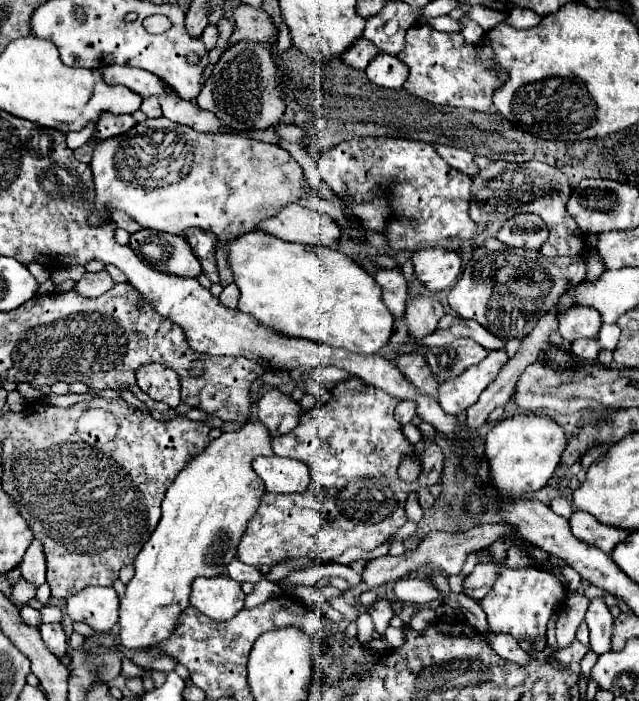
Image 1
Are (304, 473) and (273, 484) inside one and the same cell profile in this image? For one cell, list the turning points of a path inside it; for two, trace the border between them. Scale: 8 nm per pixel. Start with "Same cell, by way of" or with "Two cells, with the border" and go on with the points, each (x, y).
Same cell, by way of (290, 483)

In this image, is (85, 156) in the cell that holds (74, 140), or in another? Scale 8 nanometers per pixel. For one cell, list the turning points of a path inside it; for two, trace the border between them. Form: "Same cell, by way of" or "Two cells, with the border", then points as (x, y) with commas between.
Two cells, with the border (73, 151), (76, 148), (79, 148), (80, 146), (86, 144), (86, 142), (88, 142), (88, 140), (93, 135), (95, 135)

